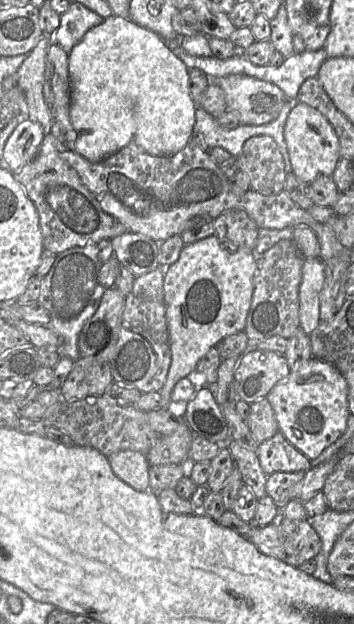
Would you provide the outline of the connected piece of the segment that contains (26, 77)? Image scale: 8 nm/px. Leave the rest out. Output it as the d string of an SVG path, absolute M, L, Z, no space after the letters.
M43 34L16 72L17 85L26 97L27 119L39 124L45 135L51 131L51 118L43 93L46 55L51 44L51 35Z

